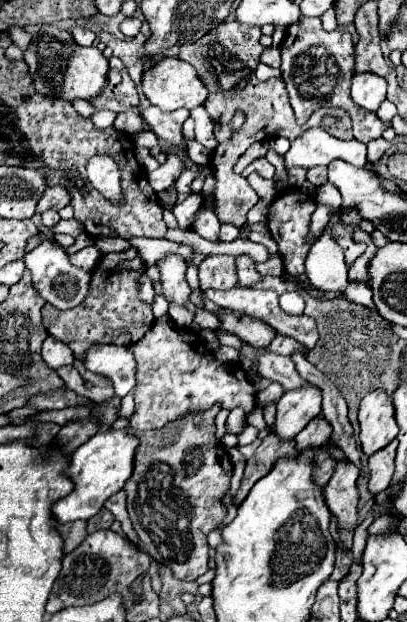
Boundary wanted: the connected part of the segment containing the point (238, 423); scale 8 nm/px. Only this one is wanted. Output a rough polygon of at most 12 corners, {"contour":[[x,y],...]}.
{"contour":[[240,408],[231,410],[226,432],[238,435],[246,415]]}

